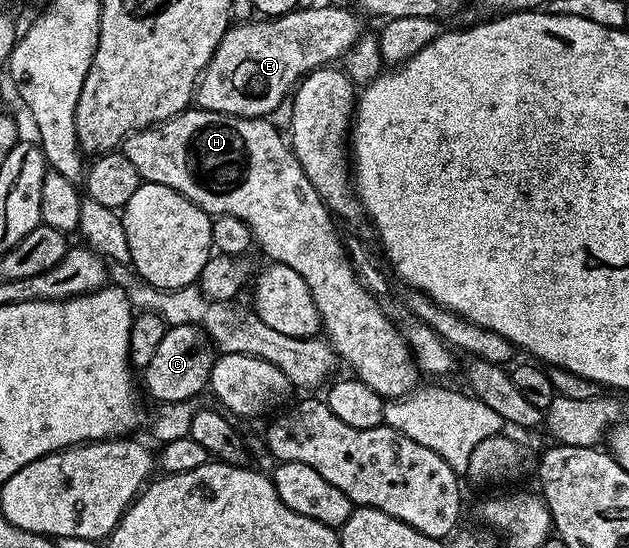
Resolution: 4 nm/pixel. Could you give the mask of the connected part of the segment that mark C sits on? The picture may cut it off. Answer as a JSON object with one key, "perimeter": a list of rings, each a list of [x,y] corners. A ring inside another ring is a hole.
{"perimeter":[[[191,324],[170,326],[163,341],[159,341],[155,357],[151,357],[151,365],[143,368],[145,387],[150,397],[158,399],[161,405],[184,399],[196,400],[197,394],[209,387],[209,374],[214,360],[215,347],[201,328]]]}

